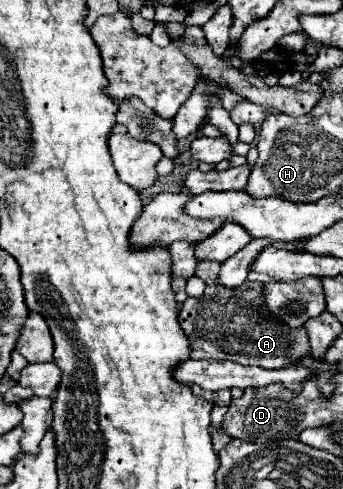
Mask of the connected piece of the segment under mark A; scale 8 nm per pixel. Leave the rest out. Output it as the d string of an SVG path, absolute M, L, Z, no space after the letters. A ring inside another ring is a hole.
M214 280L200 298L186 298L180 310L180 324L190 338L192 358L198 360L232 360L246 366L284 368L292 366L300 356L310 356L306 328L290 328L268 312L264 284L260 282L246 280L240 288L222 288Z

